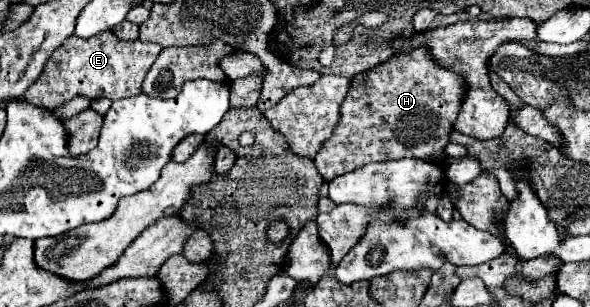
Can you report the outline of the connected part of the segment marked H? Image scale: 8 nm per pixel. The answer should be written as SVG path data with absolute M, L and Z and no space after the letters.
M426 48L394 56L378 68L360 72L342 102L340 120L314 156L320 176L330 182L336 176L362 168L370 162L418 158L444 162L444 146L462 106L466 84L462 76L436 64Z

